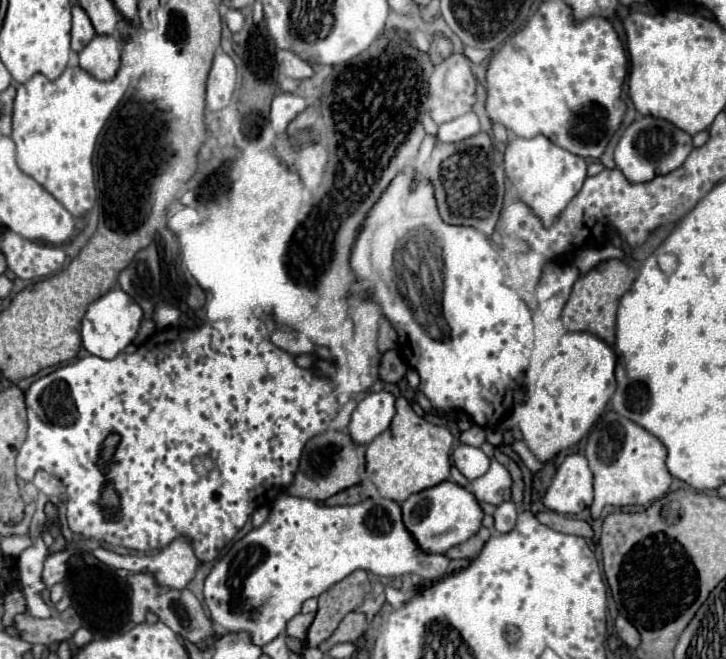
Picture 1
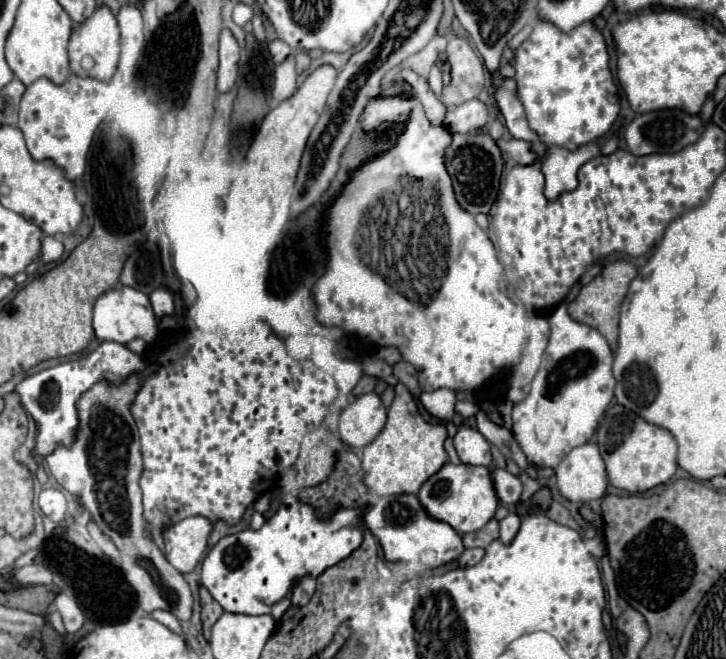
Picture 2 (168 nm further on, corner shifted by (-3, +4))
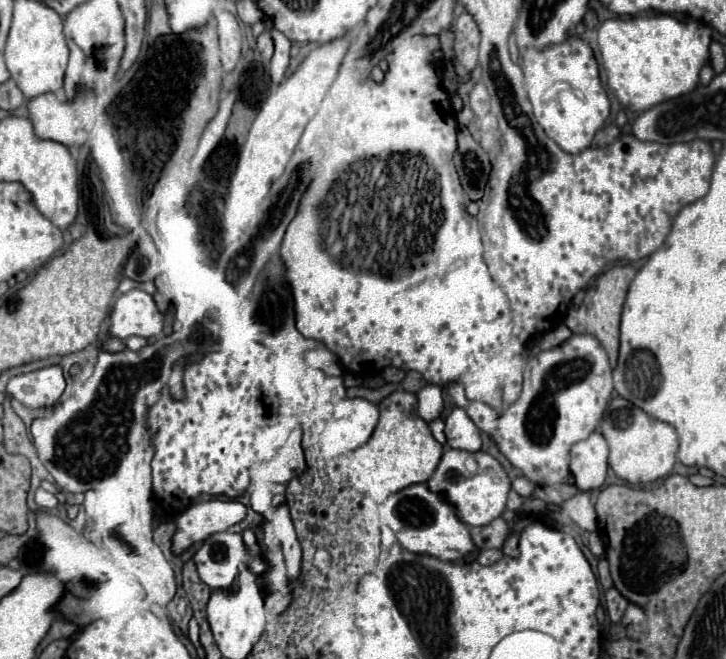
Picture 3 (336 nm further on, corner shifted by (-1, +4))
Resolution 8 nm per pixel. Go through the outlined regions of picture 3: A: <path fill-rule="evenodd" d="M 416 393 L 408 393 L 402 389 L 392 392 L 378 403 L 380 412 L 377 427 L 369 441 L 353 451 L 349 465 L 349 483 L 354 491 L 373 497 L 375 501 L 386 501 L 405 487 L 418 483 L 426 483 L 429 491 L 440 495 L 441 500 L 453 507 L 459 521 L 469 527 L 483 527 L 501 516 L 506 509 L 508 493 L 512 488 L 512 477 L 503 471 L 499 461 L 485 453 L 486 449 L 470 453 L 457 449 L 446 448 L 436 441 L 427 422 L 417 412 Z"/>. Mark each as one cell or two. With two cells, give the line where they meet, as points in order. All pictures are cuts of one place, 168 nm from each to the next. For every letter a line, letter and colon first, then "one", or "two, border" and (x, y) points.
A: two, border (445, 447), (440, 460), (426, 482)

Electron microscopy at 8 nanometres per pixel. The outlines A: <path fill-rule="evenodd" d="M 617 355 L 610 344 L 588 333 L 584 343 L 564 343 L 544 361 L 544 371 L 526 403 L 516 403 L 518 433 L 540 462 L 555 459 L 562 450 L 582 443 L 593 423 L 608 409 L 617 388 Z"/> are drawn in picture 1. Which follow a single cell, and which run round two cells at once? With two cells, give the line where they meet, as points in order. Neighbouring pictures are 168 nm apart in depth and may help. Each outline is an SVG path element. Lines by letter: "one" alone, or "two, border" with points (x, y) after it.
A: one

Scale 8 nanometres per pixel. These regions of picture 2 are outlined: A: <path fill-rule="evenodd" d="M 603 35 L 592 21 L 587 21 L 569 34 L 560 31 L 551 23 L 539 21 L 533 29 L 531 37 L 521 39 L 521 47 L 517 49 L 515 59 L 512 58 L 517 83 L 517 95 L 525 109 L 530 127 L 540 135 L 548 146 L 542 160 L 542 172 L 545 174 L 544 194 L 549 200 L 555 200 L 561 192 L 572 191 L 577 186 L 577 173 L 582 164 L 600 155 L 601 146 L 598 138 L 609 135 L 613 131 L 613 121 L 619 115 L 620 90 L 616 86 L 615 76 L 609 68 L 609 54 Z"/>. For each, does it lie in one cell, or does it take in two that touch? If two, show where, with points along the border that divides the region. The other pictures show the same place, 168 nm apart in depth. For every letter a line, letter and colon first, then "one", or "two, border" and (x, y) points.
A: two, border (596, 140), (593, 139), (574, 150), (568, 150), (557, 145), (548, 146)

